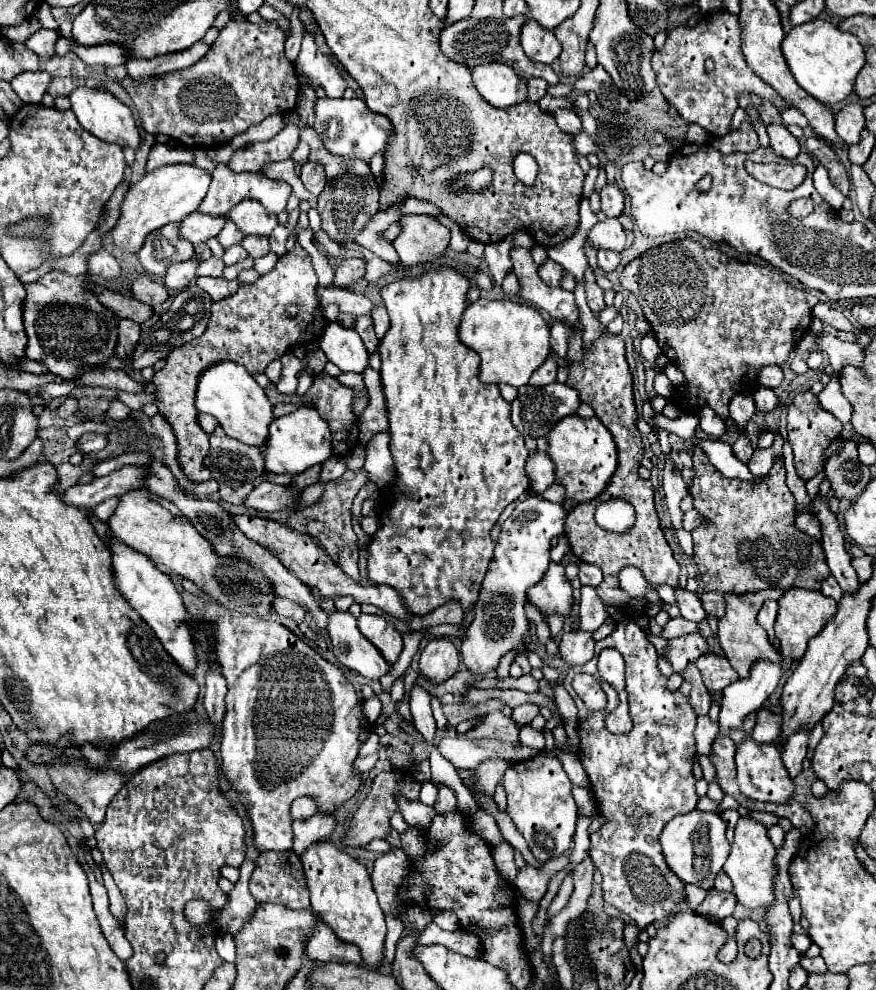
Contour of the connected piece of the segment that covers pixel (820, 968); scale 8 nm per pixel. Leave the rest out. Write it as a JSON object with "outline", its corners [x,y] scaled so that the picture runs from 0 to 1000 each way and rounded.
{"outline":[[[939,967],[914,969],[914,973],[912,973],[912,975],[917,975],[917,979],[919,979],[921,983],[942,983],[942,981],[944,981],[944,975],[939,973]]]}

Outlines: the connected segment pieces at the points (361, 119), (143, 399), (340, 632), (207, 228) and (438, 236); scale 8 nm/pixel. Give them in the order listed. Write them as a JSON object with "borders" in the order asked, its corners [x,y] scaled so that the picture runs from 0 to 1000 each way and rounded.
{"borders":[[[[362,100],[360,106],[360,134],[364,136],[371,151],[387,159],[405,159],[417,165],[426,157],[439,157],[444,151],[444,140],[449,136],[449,126],[439,116],[421,112],[414,100]]],[[[136,395],[135,401],[136,404],[148,411],[151,415],[161,415],[164,409],[179,406],[179,401],[177,401],[175,397],[166,398]]],[[[385,617],[378,621],[373,635],[380,649],[380,660],[389,672],[412,680],[424,688],[433,688],[446,678],[446,672],[437,666],[437,662],[433,662],[430,654],[417,645],[405,623],[396,617]]],[[[227,213],[213,217],[213,221],[207,223],[204,229],[204,239],[213,241],[218,245],[234,245],[241,239],[248,239],[248,235],[255,231],[257,227],[257,219],[241,219],[241,217],[232,217]]],[[[458,217],[458,235],[449,243],[457,264],[476,268],[503,258],[515,241],[515,233],[492,217]]]]}

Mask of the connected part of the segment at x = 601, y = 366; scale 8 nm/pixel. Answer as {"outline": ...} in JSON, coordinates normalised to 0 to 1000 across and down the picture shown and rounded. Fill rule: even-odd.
{"outline":[[[688,338],[684,340],[672,353],[666,355],[666,365],[661,369],[650,371],[650,391],[656,391],[661,395],[661,401],[666,407],[675,409],[679,419],[688,425],[688,429],[697,435],[704,456],[707,456],[707,476],[702,476],[702,484],[697,484],[697,492],[684,500],[684,504],[677,504],[675,508],[661,508],[656,510],[647,522],[645,522],[645,540],[652,548],[652,557],[659,565],[682,571],[688,577],[688,587],[682,593],[682,601],[691,611],[700,611],[720,625],[729,625],[736,621],[736,605],[723,605],[718,599],[713,599],[707,591],[707,577],[716,571],[727,573],[736,587],[750,595],[752,591],[775,591],[775,569],[768,563],[768,557],[757,540],[748,508],[745,508],[745,490],[743,486],[736,486],[729,482],[729,468],[734,462],[734,445],[732,437],[725,433],[725,407],[723,407],[723,393],[720,393],[720,377],[718,369],[713,365],[713,346],[707,338]],[[695,504],[713,504],[718,506],[727,516],[727,528],[725,532],[713,540],[702,540],[695,536],[688,536],[677,520],[682,510],[695,506]]]}

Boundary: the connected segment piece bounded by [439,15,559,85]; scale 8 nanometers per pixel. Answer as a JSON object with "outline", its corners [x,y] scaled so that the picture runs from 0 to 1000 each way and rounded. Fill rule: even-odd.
{"outline":[[[590,15],[590,17],[572,17],[572,19],[551,19],[551,21],[545,21],[545,19],[531,19],[531,21],[524,21],[519,25],[513,25],[503,31],[503,52],[506,56],[510,56],[513,60],[522,62],[522,64],[529,64],[533,68],[545,68],[545,66],[551,66],[551,64],[558,64],[556,56],[561,54],[561,64],[567,62],[567,64],[588,64],[590,72],[604,76],[604,78],[618,78],[622,80],[627,86],[634,86],[638,84],[638,78],[636,74],[631,72],[629,66],[613,66],[608,64],[606,60],[602,60],[602,56],[597,54],[597,49],[592,47],[592,27],[597,25],[597,19],[602,19],[599,15]]]}

